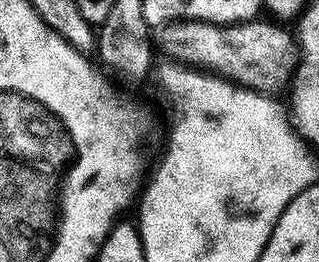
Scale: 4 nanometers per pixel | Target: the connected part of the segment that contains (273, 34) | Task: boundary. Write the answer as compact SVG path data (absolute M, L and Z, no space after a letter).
M257 19L244 22L241 25L206 25L200 22L189 22L179 26L180 29L180 51L190 57L189 60L196 62L199 66L213 71L229 81L235 81L238 85L245 85L248 89L256 89L259 93L275 94L275 89L280 89L289 84L292 78L296 62L298 60L297 40L287 33L275 20L264 21Z

